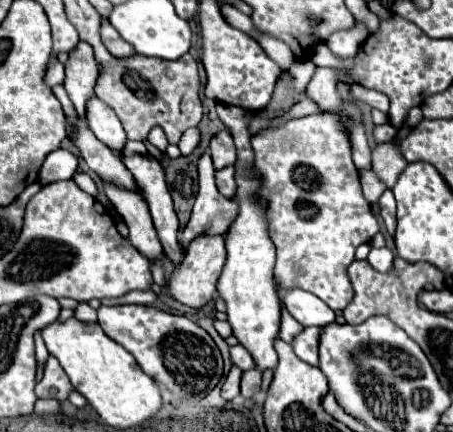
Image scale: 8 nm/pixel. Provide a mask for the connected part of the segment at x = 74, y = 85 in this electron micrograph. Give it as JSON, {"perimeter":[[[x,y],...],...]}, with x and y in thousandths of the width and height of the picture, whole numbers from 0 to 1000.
{"perimeter":[[[174,97],[170,111],[152,120],[152,139],[143,148],[143,204],[179,273],[188,273],[192,227],[205,222],[214,167],[219,157],[205,134],[205,111],[192,97]]]}

